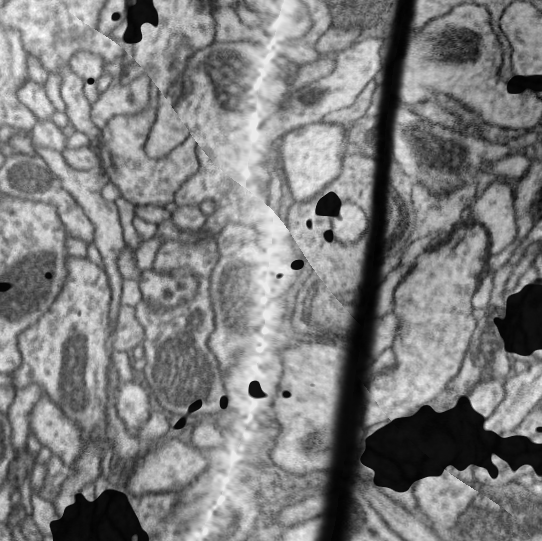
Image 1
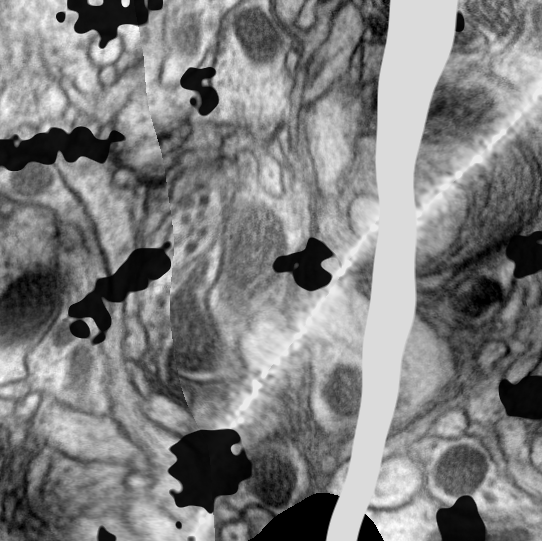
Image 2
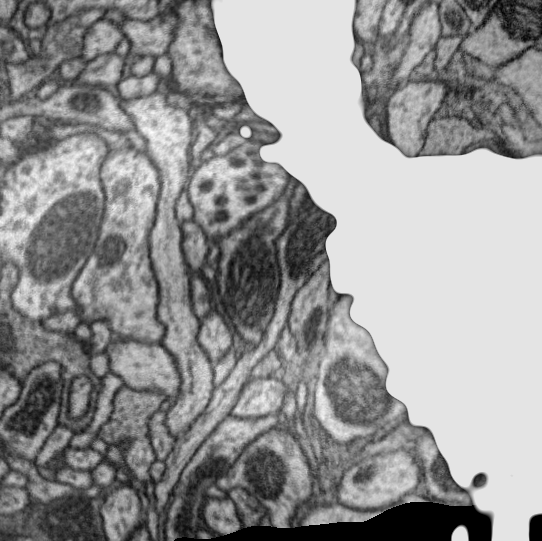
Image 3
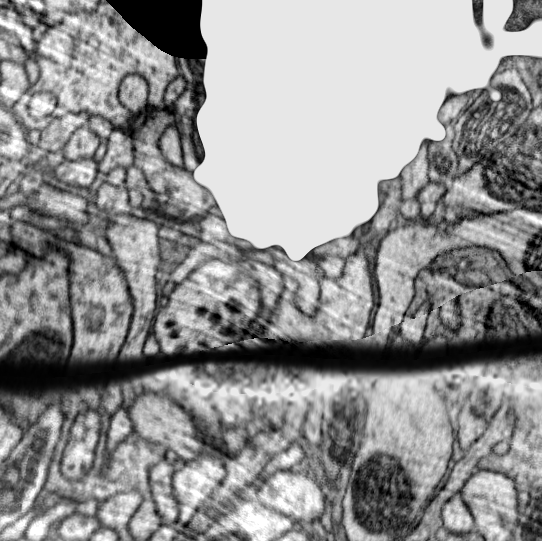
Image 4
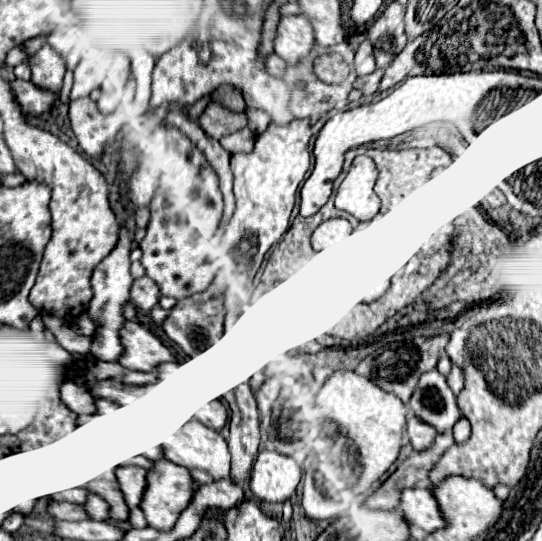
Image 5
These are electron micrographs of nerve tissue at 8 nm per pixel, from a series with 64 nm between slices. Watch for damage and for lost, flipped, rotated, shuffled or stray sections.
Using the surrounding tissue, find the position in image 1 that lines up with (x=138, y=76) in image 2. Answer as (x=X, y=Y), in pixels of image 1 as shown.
(x=119, y=95)

